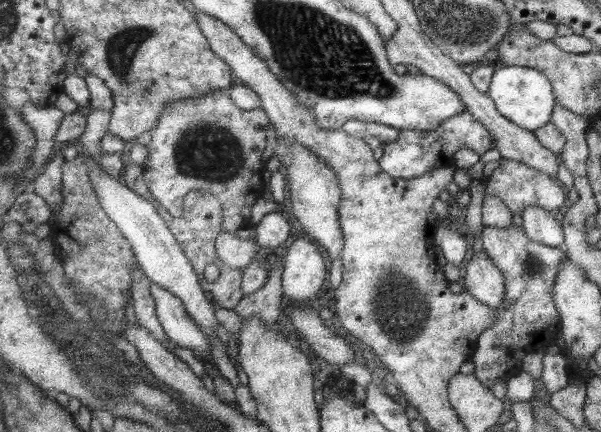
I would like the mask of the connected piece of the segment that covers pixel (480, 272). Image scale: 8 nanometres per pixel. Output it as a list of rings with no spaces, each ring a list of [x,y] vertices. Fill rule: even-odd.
[[[482,250],[468,260],[463,289],[475,301],[490,308],[499,307],[506,295],[505,277]]]

